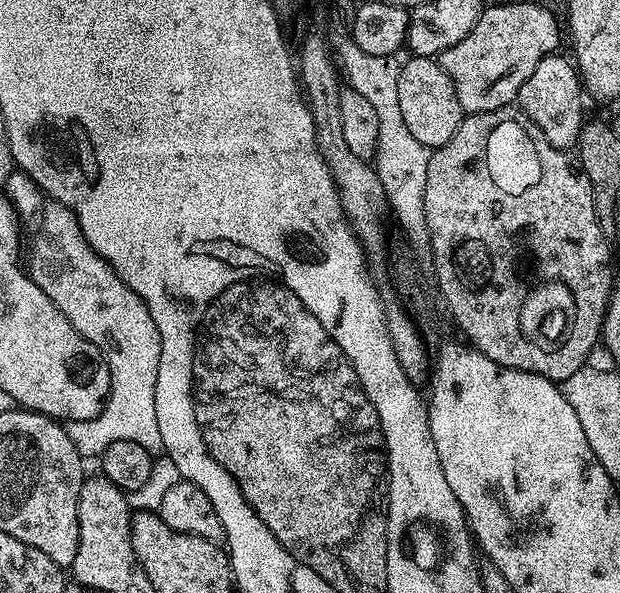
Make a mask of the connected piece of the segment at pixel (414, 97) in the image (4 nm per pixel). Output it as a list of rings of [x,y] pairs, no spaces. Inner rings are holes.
[[[414,55],[407,63],[403,62],[399,69],[397,92],[401,116],[416,140],[431,149],[443,147],[448,141],[452,141],[452,133],[460,129],[464,112],[456,97],[456,89],[437,58]]]

